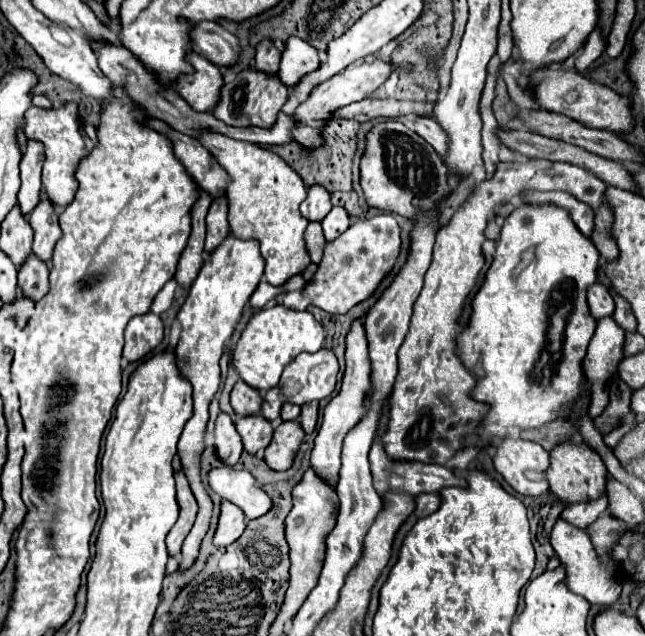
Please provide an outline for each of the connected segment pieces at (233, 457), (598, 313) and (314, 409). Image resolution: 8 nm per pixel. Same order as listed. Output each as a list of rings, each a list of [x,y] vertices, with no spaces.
[[[220,412],[216,418],[216,454],[220,456],[220,460],[228,466],[234,466],[240,460],[242,454],[242,438],[236,432],[236,424],[230,418],[230,414]]]
[[[596,282],[590,286],[588,290],[588,306],[590,306],[590,314],[594,320],[602,320],[606,316],[614,314],[614,298],[608,292],[608,286],[604,286],[602,282]]]
[[[308,402],[302,406],[302,414],[300,414],[300,424],[304,428],[306,434],[312,434],[316,428],[316,420],[318,420],[318,402]]]

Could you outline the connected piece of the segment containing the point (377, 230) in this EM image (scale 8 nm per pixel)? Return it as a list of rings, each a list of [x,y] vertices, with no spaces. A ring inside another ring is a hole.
[[[380,214],[372,220],[352,224],[336,240],[324,244],[324,254],[310,282],[304,284],[302,296],[328,314],[344,314],[358,302],[366,300],[380,280],[392,270],[400,250],[400,228],[390,214]]]

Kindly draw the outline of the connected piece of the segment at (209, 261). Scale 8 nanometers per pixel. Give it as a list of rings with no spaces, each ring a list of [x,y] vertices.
[[[228,234],[224,238],[224,242],[216,250],[212,250],[208,254],[208,258],[204,260],[196,280],[192,282],[192,286],[188,290],[186,302],[178,312],[178,322],[182,324],[182,334],[180,334],[180,342],[176,346],[176,354],[182,354],[182,372],[194,388],[194,414],[188,420],[188,424],[180,436],[178,454],[182,458],[184,470],[188,470],[188,480],[190,480],[192,492],[200,506],[196,522],[182,544],[182,554],[180,554],[182,568],[188,568],[194,562],[194,558],[198,556],[198,546],[208,530],[208,522],[210,522],[210,514],[212,514],[212,500],[206,494],[202,480],[200,480],[200,454],[206,446],[204,430],[206,430],[206,422],[208,422],[208,404],[214,398],[218,384],[220,384],[220,358],[224,352],[224,344],[232,336],[232,332],[242,316],[242,310],[244,310],[248,298],[252,296],[252,292],[256,290],[262,274],[264,274],[264,258],[260,254],[260,244],[252,238],[242,240],[242,238],[236,238],[234,234]]]

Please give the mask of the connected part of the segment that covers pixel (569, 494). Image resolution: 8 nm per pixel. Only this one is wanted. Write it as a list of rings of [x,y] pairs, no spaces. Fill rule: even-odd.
[[[572,442],[558,444],[550,452],[550,466],[544,472],[544,478],[550,482],[552,494],[564,504],[598,500],[600,496],[604,496],[606,476],[608,476],[608,472],[606,472],[602,458],[586,442],[582,442],[582,444],[572,444]]]

